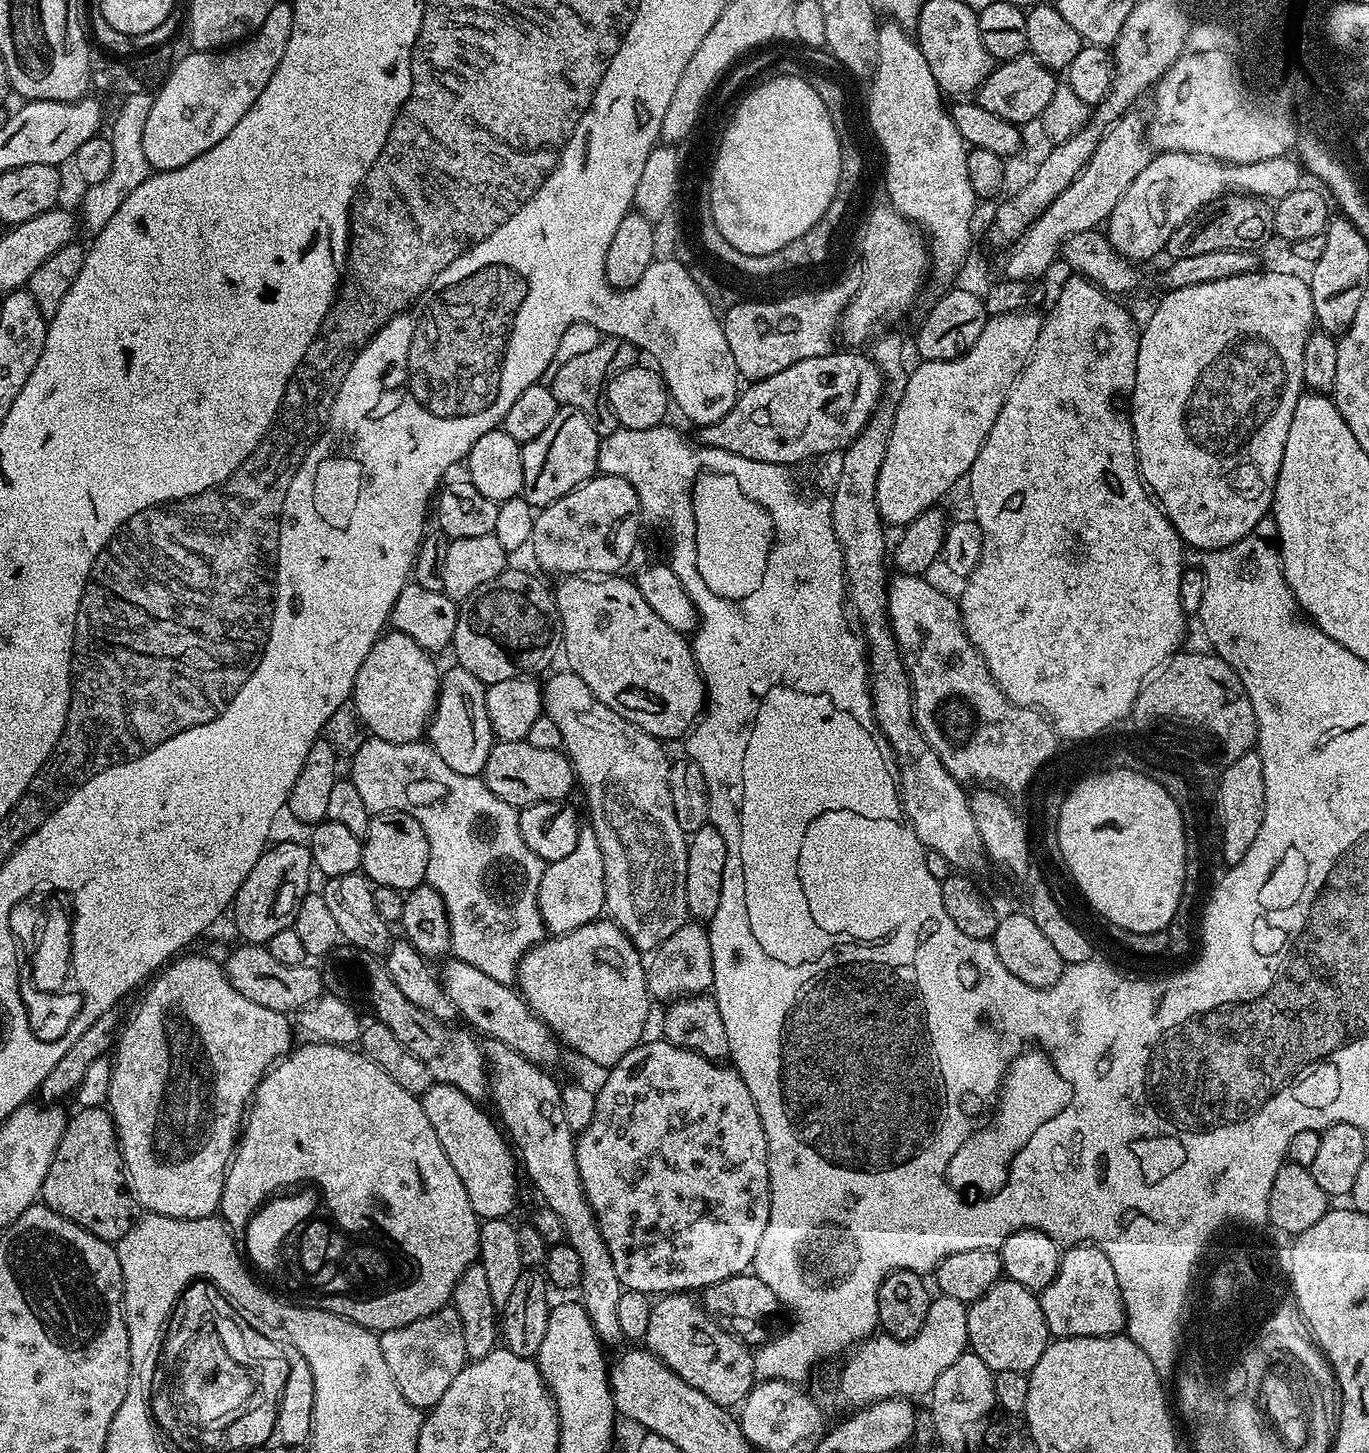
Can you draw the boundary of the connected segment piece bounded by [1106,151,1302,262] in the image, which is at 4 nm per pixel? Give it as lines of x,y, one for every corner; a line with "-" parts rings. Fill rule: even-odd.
1161,151
1149,159
1146,170
1142,170
1142,174
1130,182
1126,194
1118,198
1118,204
1106,221
1106,235
1120,256
1133,262
1148,260
1171,242
1172,235
1199,208
1206,207
1223,192
1275,202
1301,187
1300,176
1300,164
1288,154
1254,162
1252,165
1234,165
1189,153

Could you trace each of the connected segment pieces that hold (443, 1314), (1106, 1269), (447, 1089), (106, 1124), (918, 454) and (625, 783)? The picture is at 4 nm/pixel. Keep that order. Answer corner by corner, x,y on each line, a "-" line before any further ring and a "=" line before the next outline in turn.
451,1306
442,1307
426,1318
418,1318
418,1322
379,1333
379,1338
382,1358
386,1358
386,1366
390,1366
390,1374
394,1374
398,1390
402,1390
402,1398
421,1410
436,1405
468,1360
462,1338
462,1318
458,1318
458,1310
=
1094,1244
1065,1247
1054,1282
1039,1293
1039,1298
1049,1337
1094,1338
1119,1336
1125,1331
1124,1299
1114,1266
1110,1266
1110,1258
=
433,1082
419,1101
422,1110
426,1110
426,1118
430,1118
430,1126
434,1126
434,1134
438,1134
438,1142
442,1142
442,1150
446,1150
446,1158
450,1158
450,1166
462,1178
466,1198
470,1198
477,1217
481,1221
511,1217
516,1208
516,1191
520,1188
516,1181
518,1160
501,1125
495,1119
492,1121
477,1101
449,1084
=
107,1107
80,1108
68,1116
68,1125
62,1134
62,1142
58,1142
54,1162
50,1162
50,1170
46,1170
39,1199
44,1207
54,1210
54,1214
82,1226
82,1230
109,1242
120,1240
136,1223
138,1205
132,1193
126,1190
120,1140
116,1137
116,1127
=
1036,310
989,316
978,342
974,342
966,354
953,360
925,360
909,371
902,402
898,402
898,410
894,414
886,458
882,458
882,470
878,470
876,502
885,525
909,524
927,508
937,507
940,499
959,480
961,483
967,477
974,458
978,458
978,450
982,450
994,426
994,418
998,418
998,410
1002,410
1002,402
1006,402
1010,386
1032,357
1043,325
1041,313
=
570,670
563,671
553,671
551,673
553,676
548,681
546,679
543,681
543,715
548,716
550,722
554,722
554,726
558,726
559,732
562,733
562,751
572,764
572,770
576,773
579,787
584,787
584,798
588,802
588,818
586,814
586,820
598,838
598,846
602,850
602,858
604,859
604,907
607,915
630,938
632,945
641,954
651,954
656,951
659,944
666,942
666,938
670,938
670,934
674,934
674,930
678,930
678,926
682,926
689,919
688,907
686,906
688,841
682,826
678,826
678,818
674,818
674,802
670,802
670,782
668,781
670,756
664,753
665,745
656,737
646,734
638,726
634,726
626,718
622,718
622,714
610,710
610,706
601,702
590,690
590,686
586,686
586,682
582,682
582,678
578,678
578,674
574,674

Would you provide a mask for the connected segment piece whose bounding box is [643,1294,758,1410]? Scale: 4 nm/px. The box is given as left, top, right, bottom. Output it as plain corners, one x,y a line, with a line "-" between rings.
688,1294
661,1295
650,1310
650,1330
646,1330
643,1343
682,1382
702,1390
710,1402
735,1409
743,1404
758,1380
753,1349
717,1326
692,1298

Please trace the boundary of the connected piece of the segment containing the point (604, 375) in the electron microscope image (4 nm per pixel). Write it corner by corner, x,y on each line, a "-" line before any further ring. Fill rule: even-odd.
617,336
601,338
586,354
578,354
578,358
570,358
555,375
551,386
557,405
574,406
594,422
594,430
598,430
601,438
614,434
617,430
616,419
610,410
608,401
608,383
622,370
633,367
637,363
638,349
630,342
620,340

